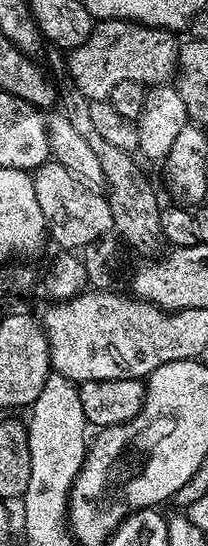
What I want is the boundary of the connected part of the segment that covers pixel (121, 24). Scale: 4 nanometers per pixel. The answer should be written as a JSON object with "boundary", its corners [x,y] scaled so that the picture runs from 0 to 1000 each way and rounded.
{"boundary":[[[490,35],[457,44],[447,57],[385,79],[385,86],[332,92],[327,110],[346,145],[385,159],[428,185],[514,183],[558,159],[558,152],[596,152],[596,145],[635,145],[654,152],[736,159],[803,154],[841,139],[856,125],[856,84],[837,75],[841,62],[793,53],[745,53],[736,46],[673,46],[654,38],[582,35]]]}

